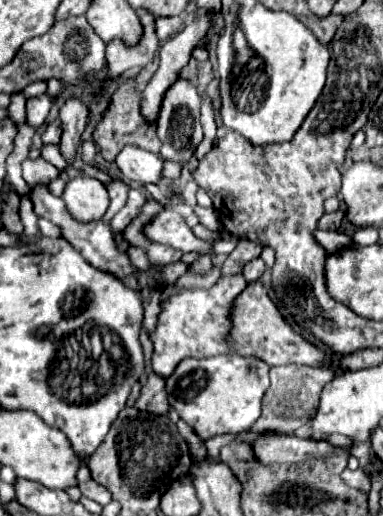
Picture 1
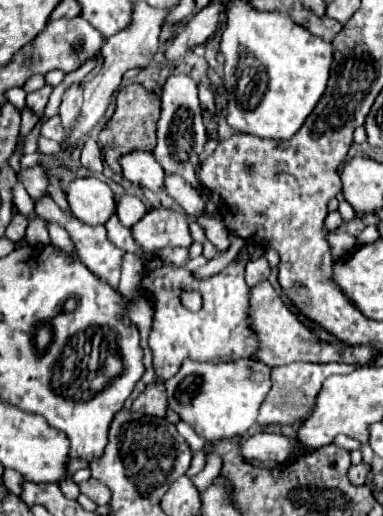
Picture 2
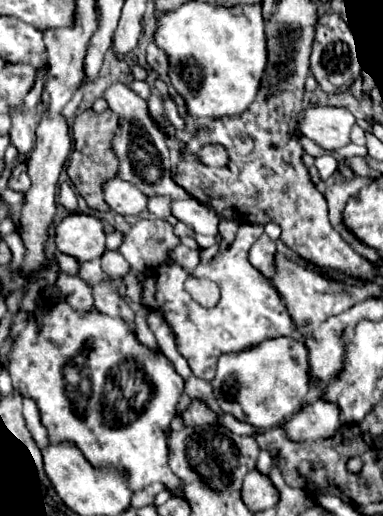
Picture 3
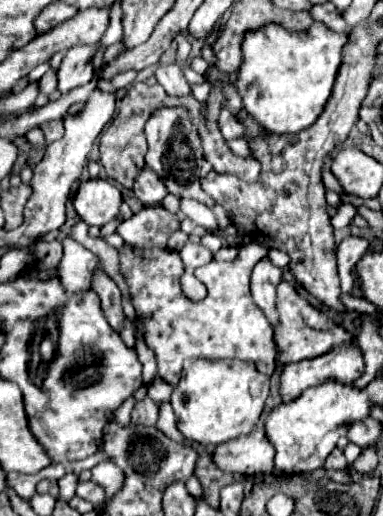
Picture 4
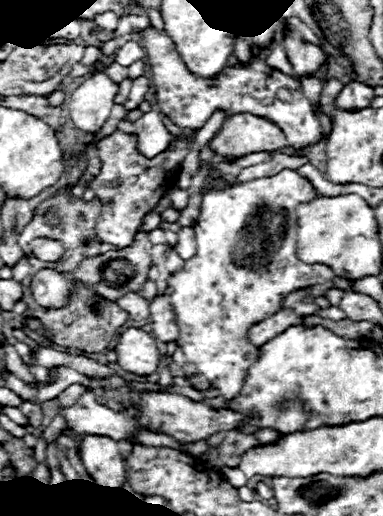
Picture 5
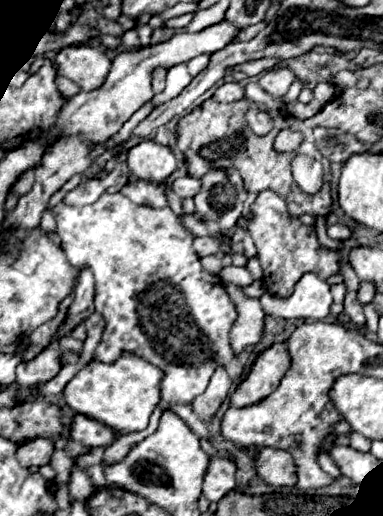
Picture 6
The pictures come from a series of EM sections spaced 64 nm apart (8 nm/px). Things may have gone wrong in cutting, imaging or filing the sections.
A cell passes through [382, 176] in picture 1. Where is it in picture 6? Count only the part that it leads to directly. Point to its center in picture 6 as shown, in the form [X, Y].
[374, 266]

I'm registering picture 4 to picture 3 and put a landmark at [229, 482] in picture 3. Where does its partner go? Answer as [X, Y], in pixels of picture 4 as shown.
[155, 482]

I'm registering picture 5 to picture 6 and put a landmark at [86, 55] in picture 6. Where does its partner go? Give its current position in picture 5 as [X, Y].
[92, 464]

